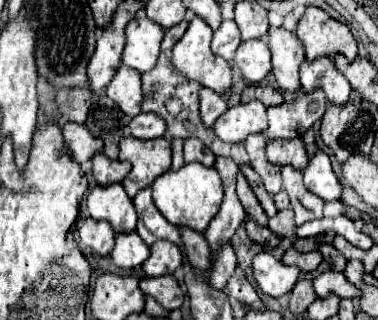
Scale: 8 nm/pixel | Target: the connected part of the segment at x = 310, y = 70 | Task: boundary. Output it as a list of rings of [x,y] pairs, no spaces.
[[[319,57],[315,61],[305,61],[301,65],[301,85],[305,93],[323,89],[327,101],[333,105],[345,105],[351,95],[351,85],[335,69],[331,57]]]

